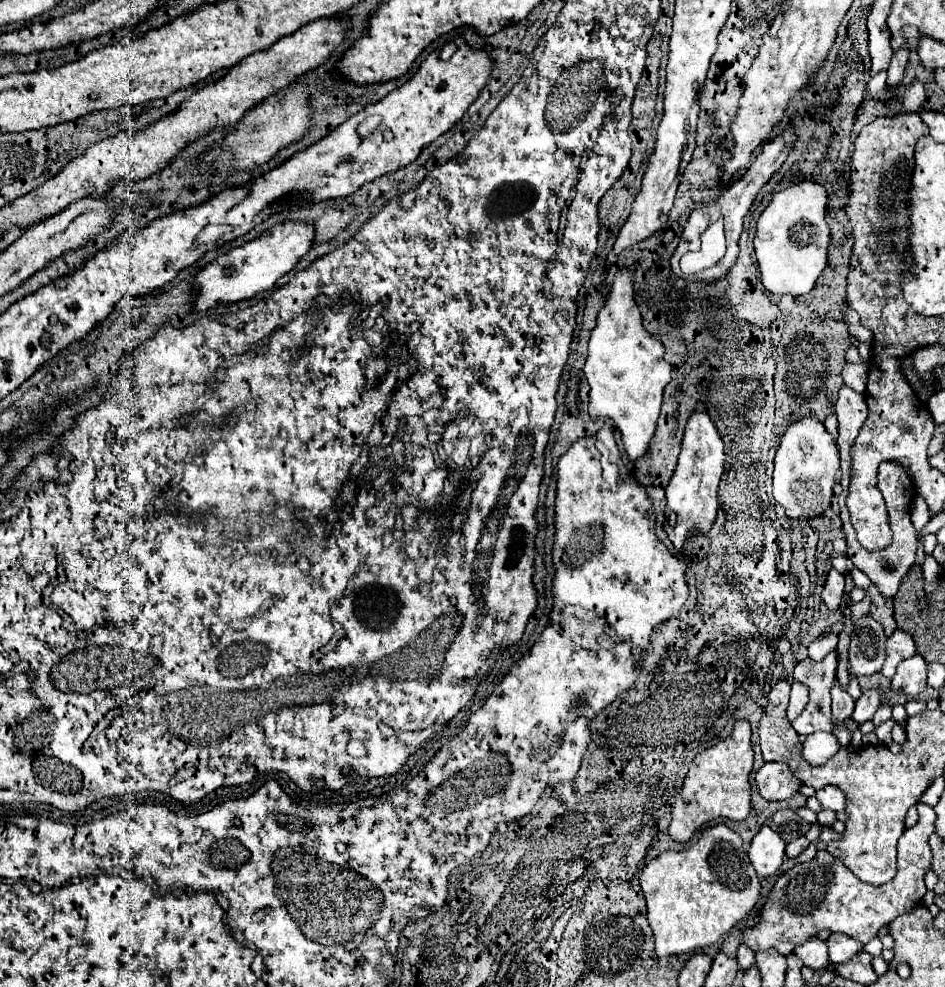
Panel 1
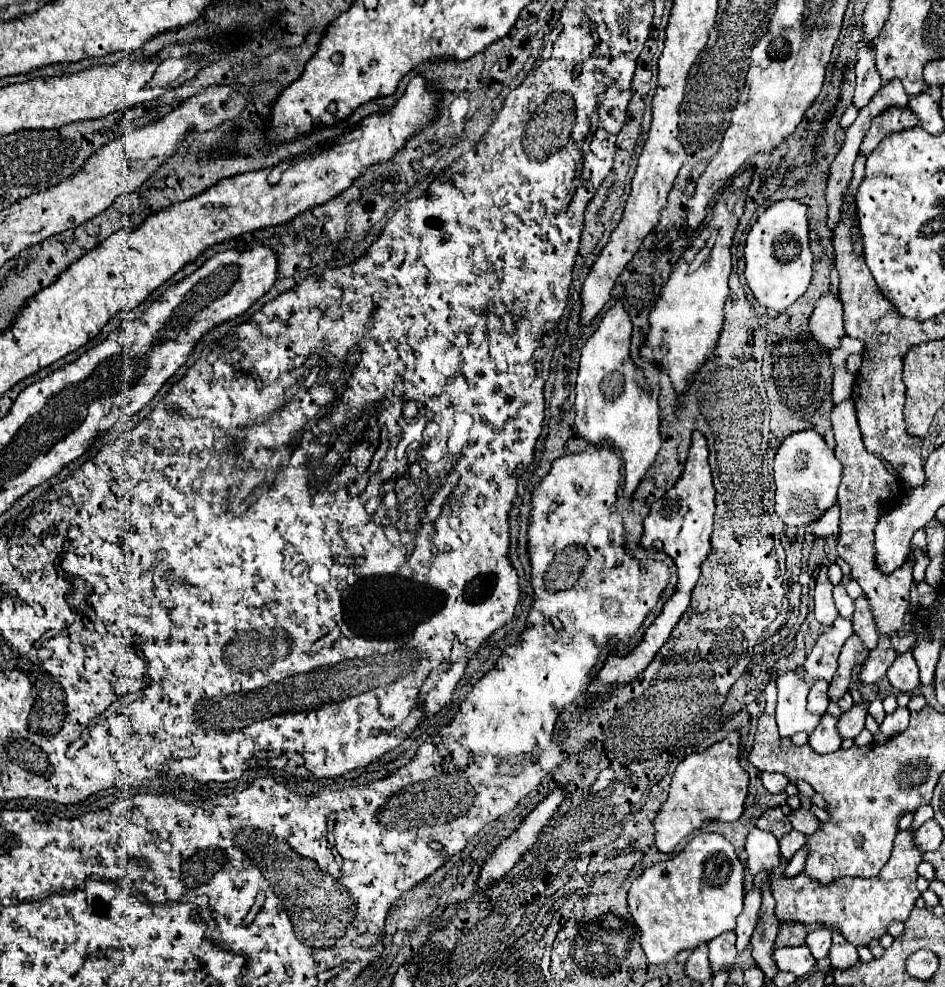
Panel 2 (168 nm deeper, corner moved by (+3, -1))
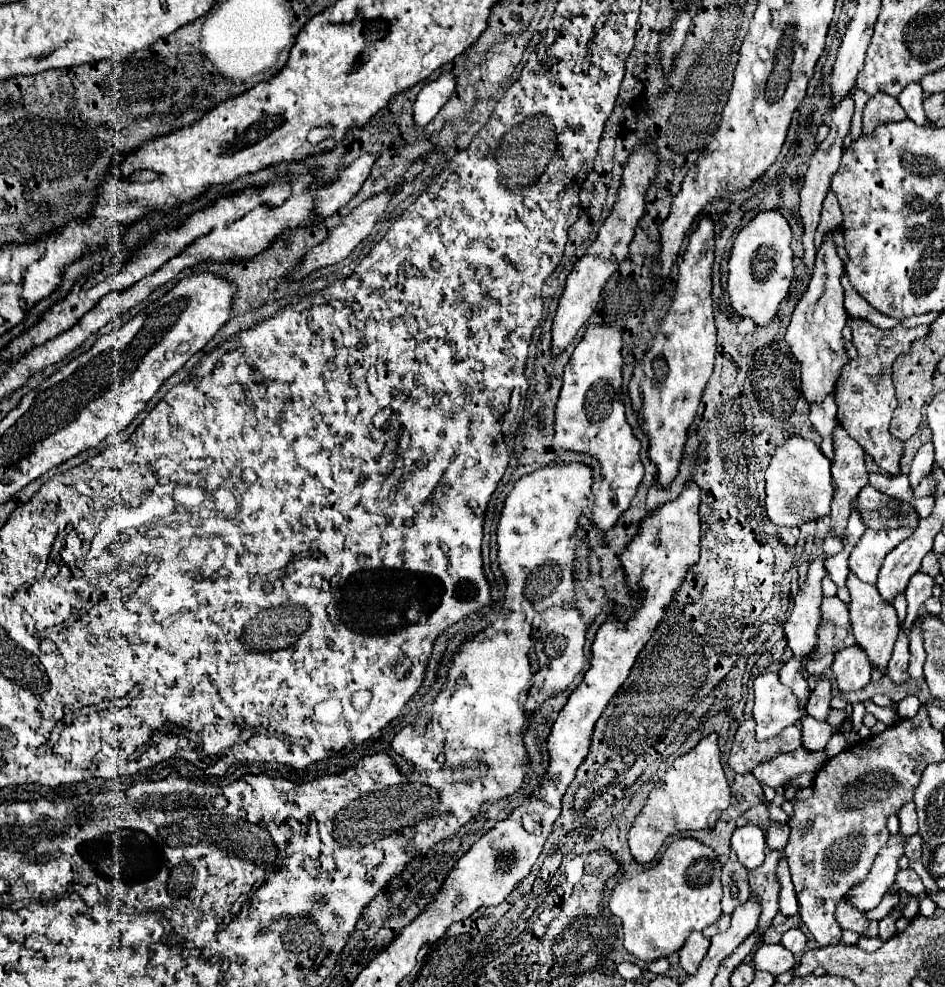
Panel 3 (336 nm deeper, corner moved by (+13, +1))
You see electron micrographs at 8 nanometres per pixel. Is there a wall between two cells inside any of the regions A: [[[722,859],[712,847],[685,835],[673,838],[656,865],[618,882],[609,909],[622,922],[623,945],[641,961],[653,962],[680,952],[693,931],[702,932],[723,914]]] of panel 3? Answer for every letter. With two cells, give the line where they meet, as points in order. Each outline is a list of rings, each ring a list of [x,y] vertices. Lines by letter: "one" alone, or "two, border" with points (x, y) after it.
A: one

